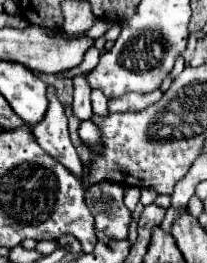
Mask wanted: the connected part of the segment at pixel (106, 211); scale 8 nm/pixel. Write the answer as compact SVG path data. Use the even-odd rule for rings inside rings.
M112 181L88 187L86 205L96 219L96 229L120 241L126 239L132 223L132 211L124 205L124 187Z

